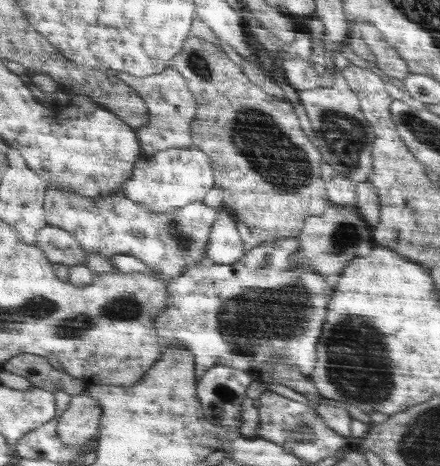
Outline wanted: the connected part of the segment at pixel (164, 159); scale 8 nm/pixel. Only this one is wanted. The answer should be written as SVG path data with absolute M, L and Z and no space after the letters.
M192 145L185 149L170 149L151 157L145 154L137 162L134 178L126 184L126 192L130 198L134 198L134 202L147 206L151 211L167 213L204 200L212 186L216 186L212 158L198 146Z

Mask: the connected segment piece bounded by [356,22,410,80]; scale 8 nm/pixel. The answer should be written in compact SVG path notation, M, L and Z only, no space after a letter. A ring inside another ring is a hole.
M359 22L357 24L358 34L364 36L364 40L367 45L372 49L375 54L377 65L384 74L387 74L391 78L398 78L403 80L409 75L409 68L406 61L396 52L395 48L390 48L389 44L384 44L382 40L378 40L380 34L376 32L376 28L370 25L368 22ZM362 26L362 28L360 28ZM362 30L362 32L360 32Z

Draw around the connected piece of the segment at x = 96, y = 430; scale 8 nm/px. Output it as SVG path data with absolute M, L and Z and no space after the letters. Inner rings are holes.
M90 394L74 397L72 406L59 420L59 437L64 444L85 450L88 442L100 435L102 415L100 403Z

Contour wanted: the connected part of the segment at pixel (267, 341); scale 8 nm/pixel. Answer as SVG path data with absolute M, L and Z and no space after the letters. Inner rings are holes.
M296 238L261 243L250 248L250 254L236 264L197 264L180 278L172 278L168 283L171 294L169 308L157 318L158 335L166 340L167 349L174 343L188 346L197 359L197 381L219 365L229 365L238 370L250 372L262 365L280 363L298 369L306 376L314 370L317 362L316 342L322 334L322 324L326 318L326 306L330 306L330 296L334 288L326 283L326 276L319 275L311 266L293 267L292 254L300 248Z

